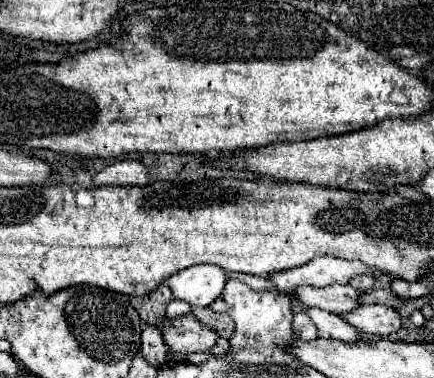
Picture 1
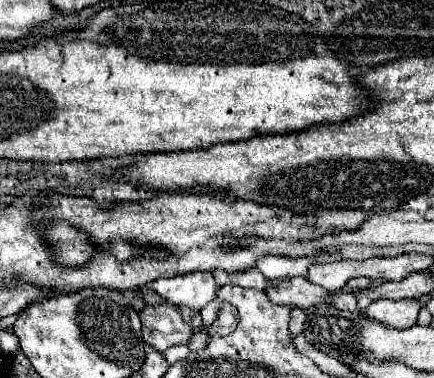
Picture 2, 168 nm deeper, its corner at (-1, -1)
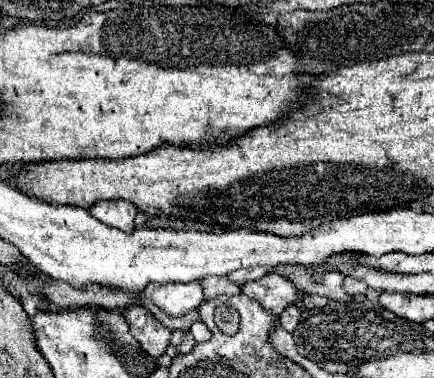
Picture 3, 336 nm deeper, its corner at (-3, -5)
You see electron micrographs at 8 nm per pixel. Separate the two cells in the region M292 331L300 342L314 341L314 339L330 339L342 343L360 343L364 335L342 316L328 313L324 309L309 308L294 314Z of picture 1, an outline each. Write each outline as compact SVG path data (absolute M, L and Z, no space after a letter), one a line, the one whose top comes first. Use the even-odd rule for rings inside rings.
M309 308L306 313L315 324L320 339L337 340L348 344L360 343L364 339L364 335L343 320L342 316L318 308Z
M304 309L294 314L292 331L294 336L300 339L300 342L314 341L318 338L315 324L312 323Z

